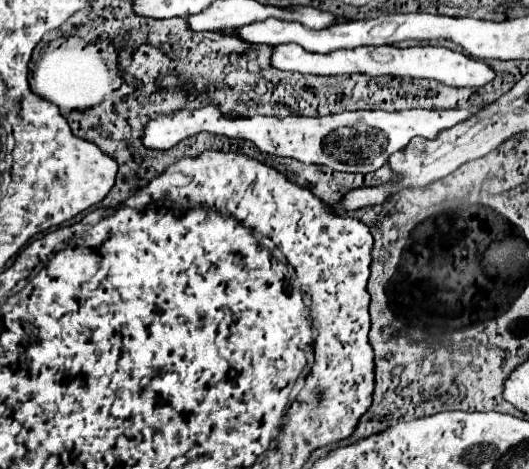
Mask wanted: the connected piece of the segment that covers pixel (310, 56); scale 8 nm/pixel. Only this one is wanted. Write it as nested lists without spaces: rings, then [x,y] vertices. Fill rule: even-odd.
[[[297,43],[277,45],[271,51],[271,65],[281,71],[297,71],[311,75],[343,75],[343,73],[367,73],[367,75],[399,75],[399,77],[415,77],[415,79],[437,79],[451,87],[483,87],[495,79],[495,71],[481,59],[473,59],[459,51],[441,47],[441,45],[425,45],[425,47],[409,47],[397,49],[391,45],[383,47],[355,47],[341,49],[331,53],[309,53]]]

